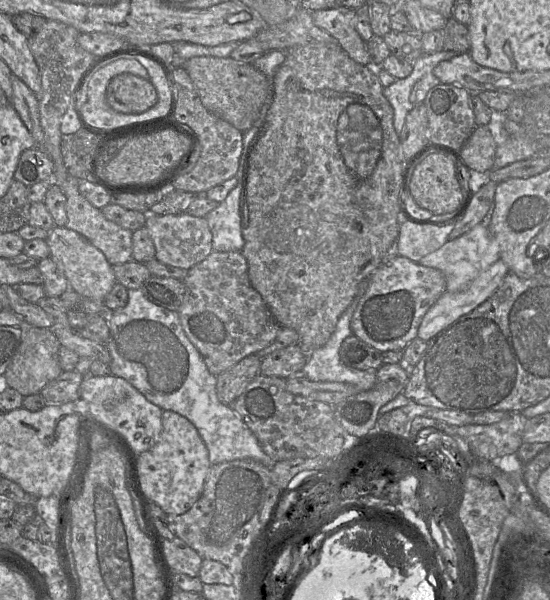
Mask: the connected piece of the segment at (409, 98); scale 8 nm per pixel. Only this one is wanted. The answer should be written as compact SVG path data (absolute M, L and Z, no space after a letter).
M440 51L433 54L422 54L413 62L411 74L384 88L384 96L393 108L393 123L397 134L402 133L408 113L424 99L440 80L434 75L434 68L442 61L449 60L460 53Z

